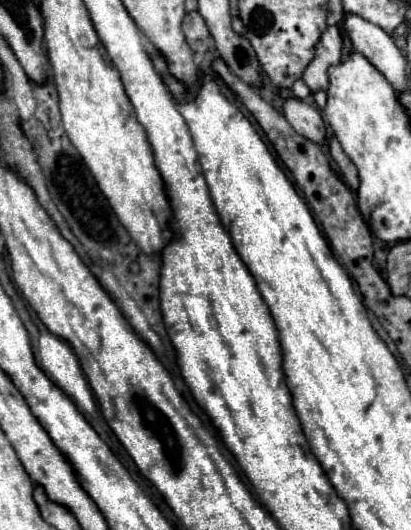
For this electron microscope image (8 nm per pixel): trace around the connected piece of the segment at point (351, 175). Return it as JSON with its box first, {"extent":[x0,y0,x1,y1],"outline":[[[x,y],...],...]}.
{"extent":[329,137,359,191],"outline":[[[335,137],[329,141],[329,147],[331,147],[331,157],[337,161],[337,165],[339,165],[341,173],[343,173],[347,185],[349,185],[353,191],[357,191],[357,187],[359,187],[359,177],[357,177],[355,165],[353,165],[353,163],[349,161],[349,157],[341,151],[341,145],[339,145],[339,141],[337,141]]]}

